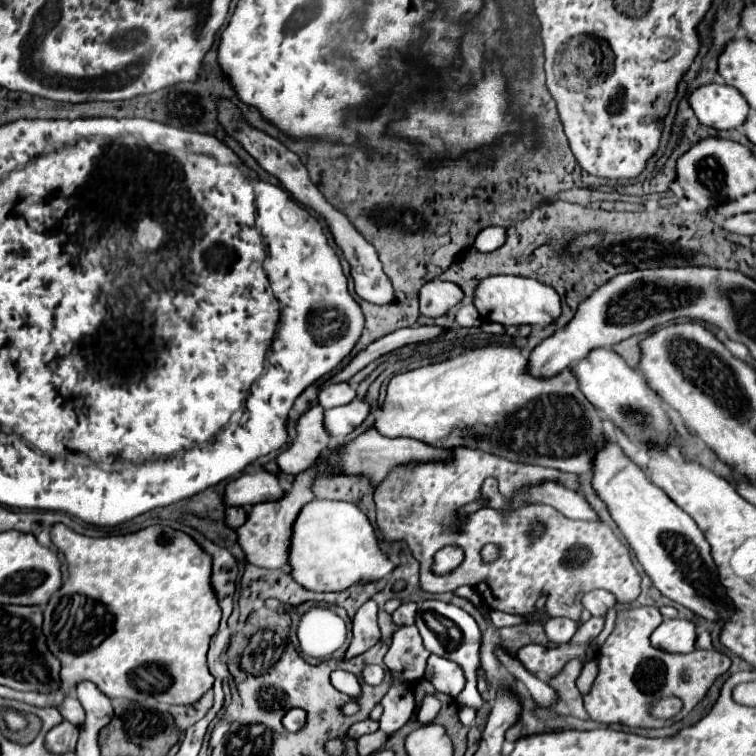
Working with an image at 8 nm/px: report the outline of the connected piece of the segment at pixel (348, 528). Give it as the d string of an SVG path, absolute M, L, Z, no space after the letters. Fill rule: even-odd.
M313 499L293 525L291 573L309 591L345 591L353 585L373 583L393 571L391 559L379 549L379 539L367 515L353 503Z

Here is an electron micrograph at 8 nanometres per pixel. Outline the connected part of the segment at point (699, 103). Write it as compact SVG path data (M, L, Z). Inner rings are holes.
M703 85L693 91L689 103L703 125L719 131L739 129L749 117L749 103L729 85Z

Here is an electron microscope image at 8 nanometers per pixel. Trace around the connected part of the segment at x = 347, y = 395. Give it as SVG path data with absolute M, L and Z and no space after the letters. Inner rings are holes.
M347 381L333 383L333 385L327 385L325 389L321 389L319 405L323 409L333 409L333 407L341 407L341 405L351 403L355 397L357 397L357 393Z

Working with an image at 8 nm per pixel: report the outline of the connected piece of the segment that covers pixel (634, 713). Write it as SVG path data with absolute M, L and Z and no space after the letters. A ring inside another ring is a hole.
M637 607L637 609L621 611L617 615L615 629L601 647L603 653L601 671L593 681L591 691L583 696L584 707L593 721L607 723L607 725L621 723L627 727L653 727L653 729L667 727L671 723L681 721L703 699L707 689L713 685L713 681L719 675L723 675L723 671L727 671L731 659L719 651L695 649L693 653L687 655L669 655L667 651L655 647L629 647L629 645L651 645L649 641L651 633L661 625L661 621L663 617L657 607ZM681 701L683 701L683 709L681 709ZM647 707L649 713L657 719L649 717ZM661 719L669 719L669 721L661 721Z

